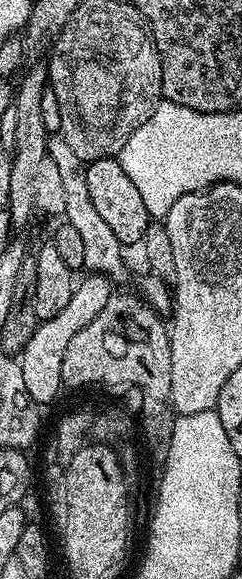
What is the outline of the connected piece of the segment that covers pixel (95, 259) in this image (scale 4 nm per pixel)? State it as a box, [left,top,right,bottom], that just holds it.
[46,136,126,280]

